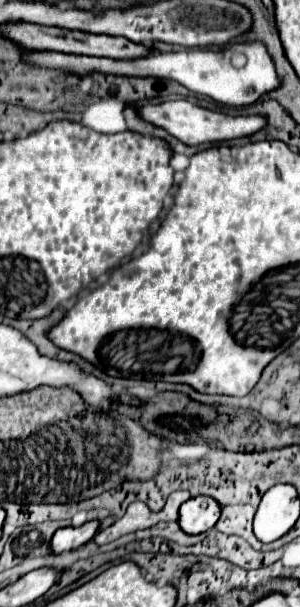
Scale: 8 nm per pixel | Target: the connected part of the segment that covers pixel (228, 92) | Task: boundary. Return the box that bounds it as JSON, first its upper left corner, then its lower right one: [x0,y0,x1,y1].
[22,42,280,106]

